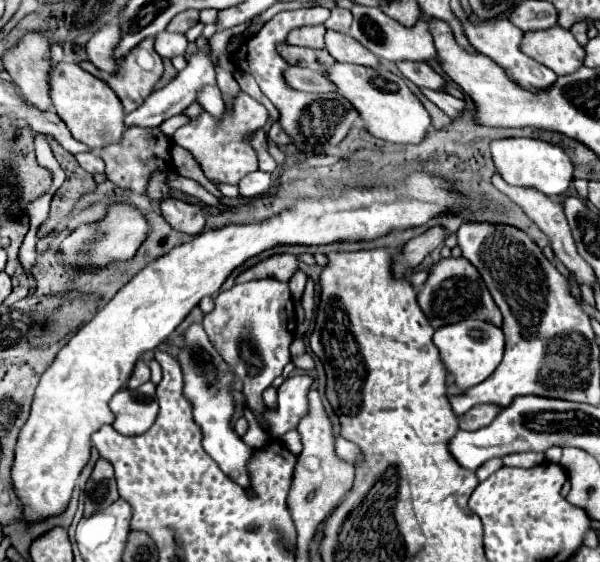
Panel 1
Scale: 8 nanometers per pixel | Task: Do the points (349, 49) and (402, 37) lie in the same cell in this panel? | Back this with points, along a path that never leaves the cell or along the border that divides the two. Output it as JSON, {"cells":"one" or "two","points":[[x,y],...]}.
{"cells":"two","points":[[349,33],[353,39],[358,40],[364,48],[370,50],[372,54],[375,54],[382,61]]}

